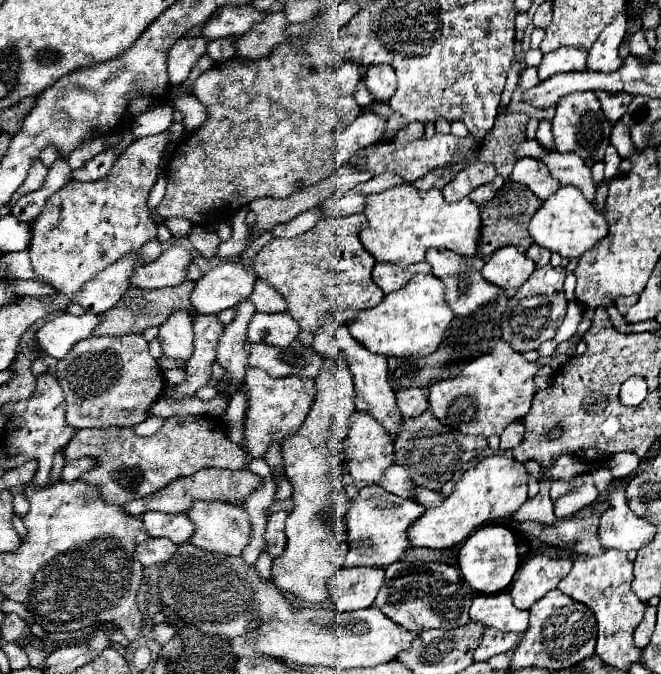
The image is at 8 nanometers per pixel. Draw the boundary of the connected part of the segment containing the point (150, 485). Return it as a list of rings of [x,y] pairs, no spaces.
[[[172,416],[164,426],[148,436],[136,436],[132,428],[106,428],[106,430],[78,430],[64,448],[66,460],[90,456],[96,458],[98,468],[80,476],[80,480],[100,488],[110,504],[126,504],[144,498],[176,478],[192,476],[204,468],[242,468],[242,448],[226,438],[224,432],[214,432],[214,422],[206,416]]]

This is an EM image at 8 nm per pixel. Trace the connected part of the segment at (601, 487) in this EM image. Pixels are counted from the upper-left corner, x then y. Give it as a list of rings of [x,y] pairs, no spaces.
[[[600,467],[594,470],[592,472],[592,477],[594,478],[596,488],[599,492],[606,490],[614,479],[610,469],[607,467]]]

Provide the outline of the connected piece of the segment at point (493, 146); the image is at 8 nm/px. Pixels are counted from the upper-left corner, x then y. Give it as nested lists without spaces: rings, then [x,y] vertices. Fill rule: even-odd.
[[[512,112],[498,114],[494,130],[482,142],[482,150],[478,154],[478,160],[494,164],[496,172],[504,180],[510,180],[512,166],[518,160],[516,144],[522,140],[522,136],[518,136],[518,132],[526,130],[526,122],[528,122],[526,114],[512,114]],[[512,138],[516,138],[518,142]]]

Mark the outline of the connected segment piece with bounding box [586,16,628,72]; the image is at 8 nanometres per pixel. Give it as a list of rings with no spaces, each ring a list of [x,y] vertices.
[[[616,16],[616,20],[602,30],[600,38],[596,40],[596,44],[592,46],[592,50],[588,52],[588,64],[586,70],[592,72],[614,72],[616,68],[620,68],[622,58],[618,54],[618,48],[622,44],[622,38],[626,36],[626,18],[624,16]]]

